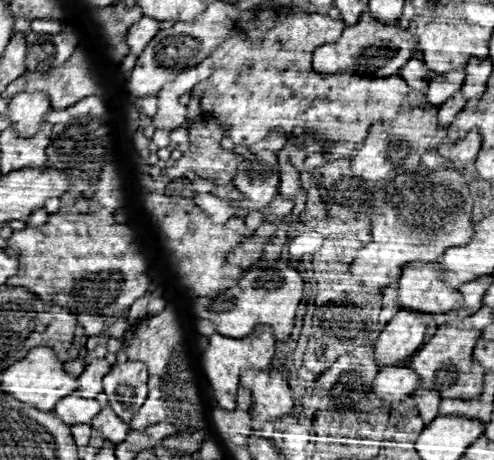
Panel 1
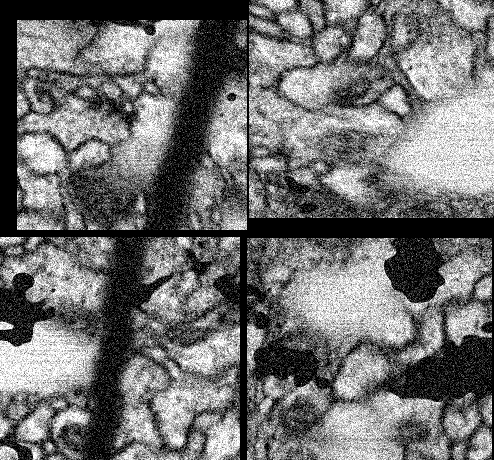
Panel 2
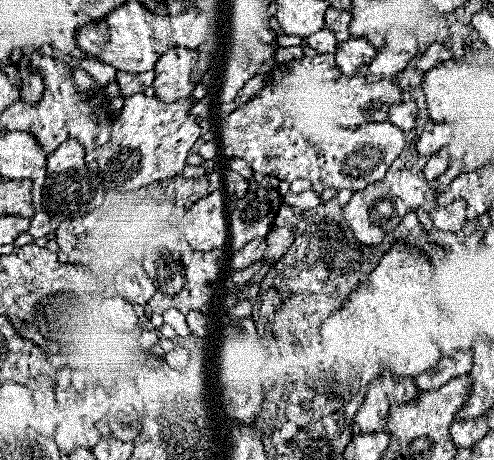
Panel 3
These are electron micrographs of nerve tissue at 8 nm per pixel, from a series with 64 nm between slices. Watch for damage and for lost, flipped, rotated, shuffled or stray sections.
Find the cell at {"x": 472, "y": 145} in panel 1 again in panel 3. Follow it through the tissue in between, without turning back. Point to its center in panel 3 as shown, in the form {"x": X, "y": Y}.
{"x": 452, "y": 219}

